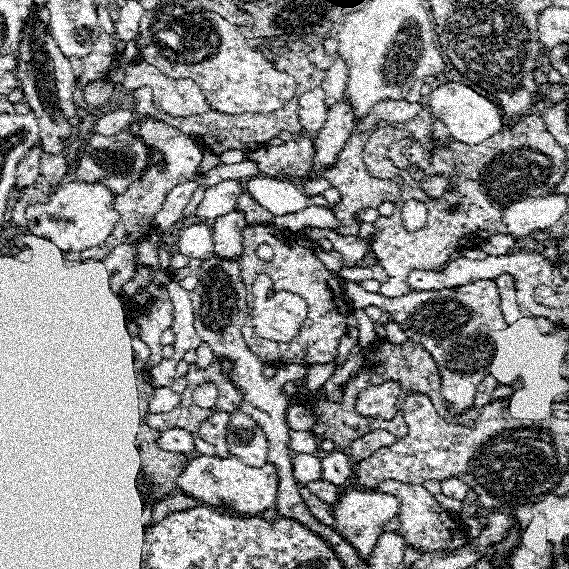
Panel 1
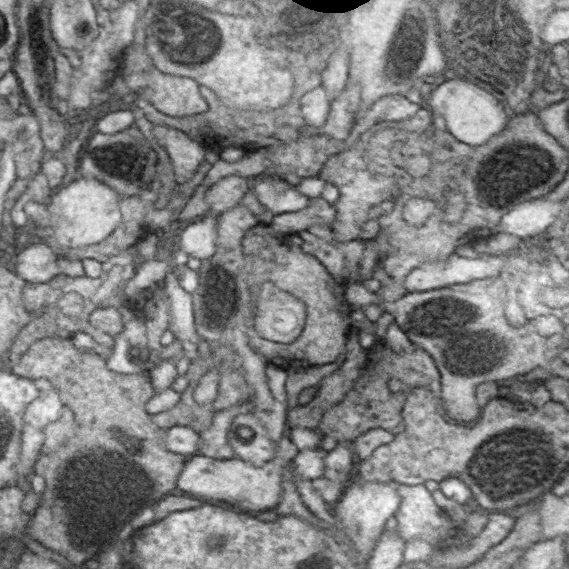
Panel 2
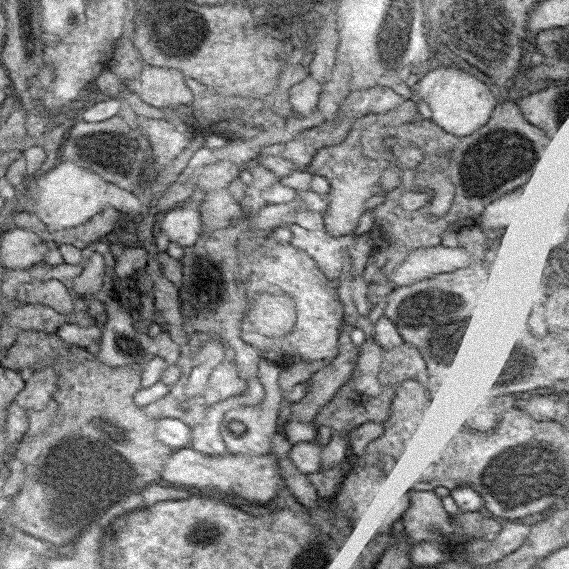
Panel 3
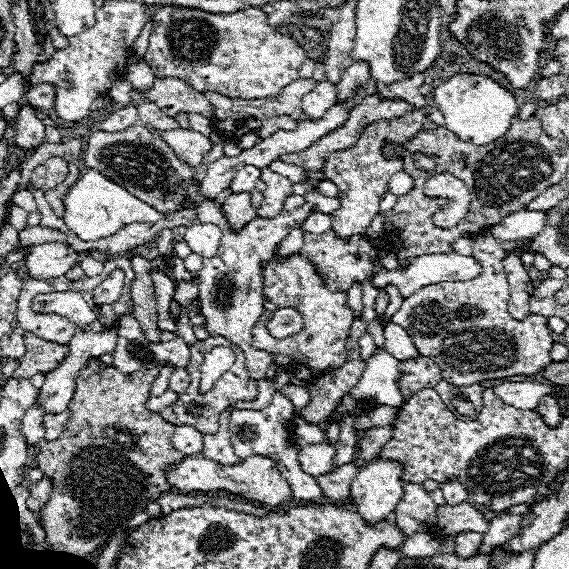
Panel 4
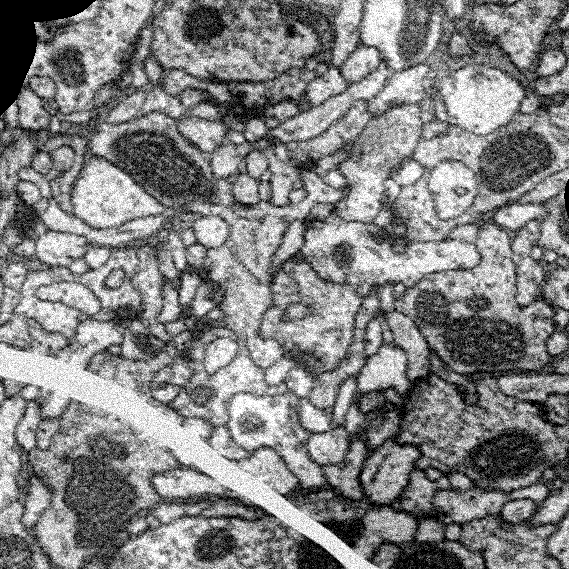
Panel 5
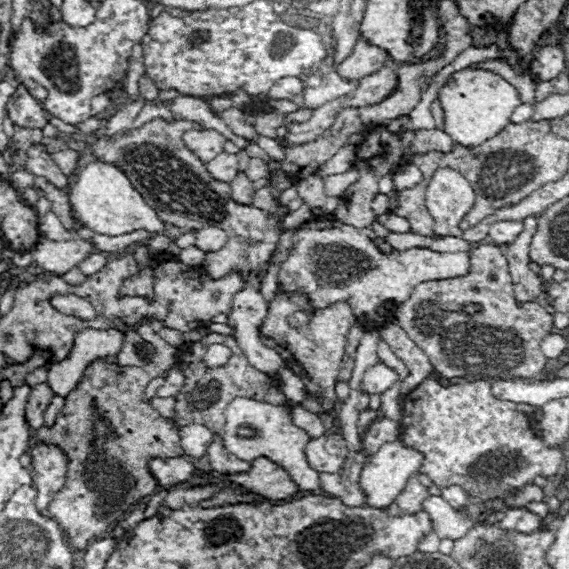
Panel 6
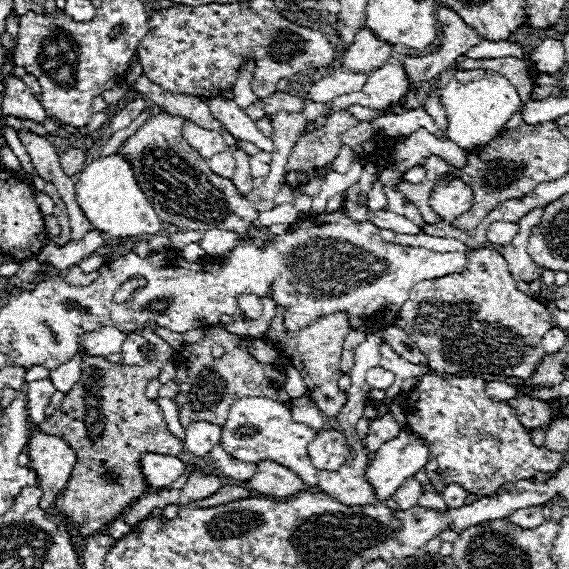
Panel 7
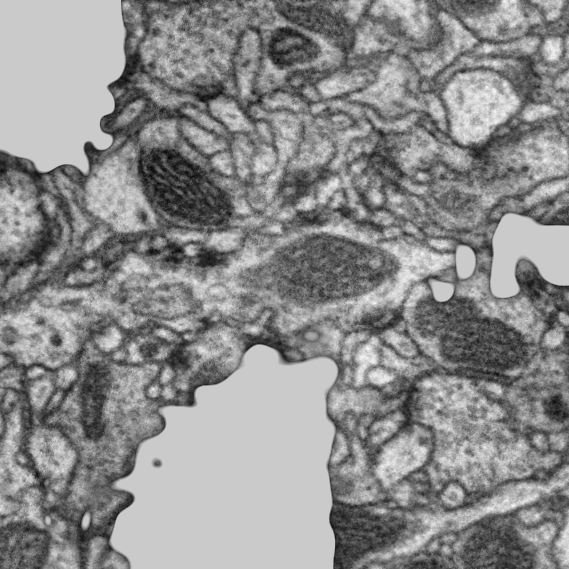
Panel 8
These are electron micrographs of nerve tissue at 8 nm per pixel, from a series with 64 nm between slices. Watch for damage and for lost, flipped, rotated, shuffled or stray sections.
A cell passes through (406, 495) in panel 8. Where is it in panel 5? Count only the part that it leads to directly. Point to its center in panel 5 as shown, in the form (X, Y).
(417, 499)

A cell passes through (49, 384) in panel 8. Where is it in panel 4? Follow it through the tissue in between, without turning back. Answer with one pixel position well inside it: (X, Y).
(33, 422)

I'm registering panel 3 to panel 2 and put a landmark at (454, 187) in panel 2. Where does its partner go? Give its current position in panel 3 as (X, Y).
(441, 179)

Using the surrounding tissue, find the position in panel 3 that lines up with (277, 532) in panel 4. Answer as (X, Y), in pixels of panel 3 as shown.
(270, 527)

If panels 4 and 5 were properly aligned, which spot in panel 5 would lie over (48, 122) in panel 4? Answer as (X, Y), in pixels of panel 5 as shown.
(52, 114)

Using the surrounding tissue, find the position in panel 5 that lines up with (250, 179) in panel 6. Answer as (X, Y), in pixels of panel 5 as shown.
(255, 170)

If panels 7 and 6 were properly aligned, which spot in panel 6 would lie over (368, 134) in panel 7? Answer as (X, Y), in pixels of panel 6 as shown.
(368, 134)

